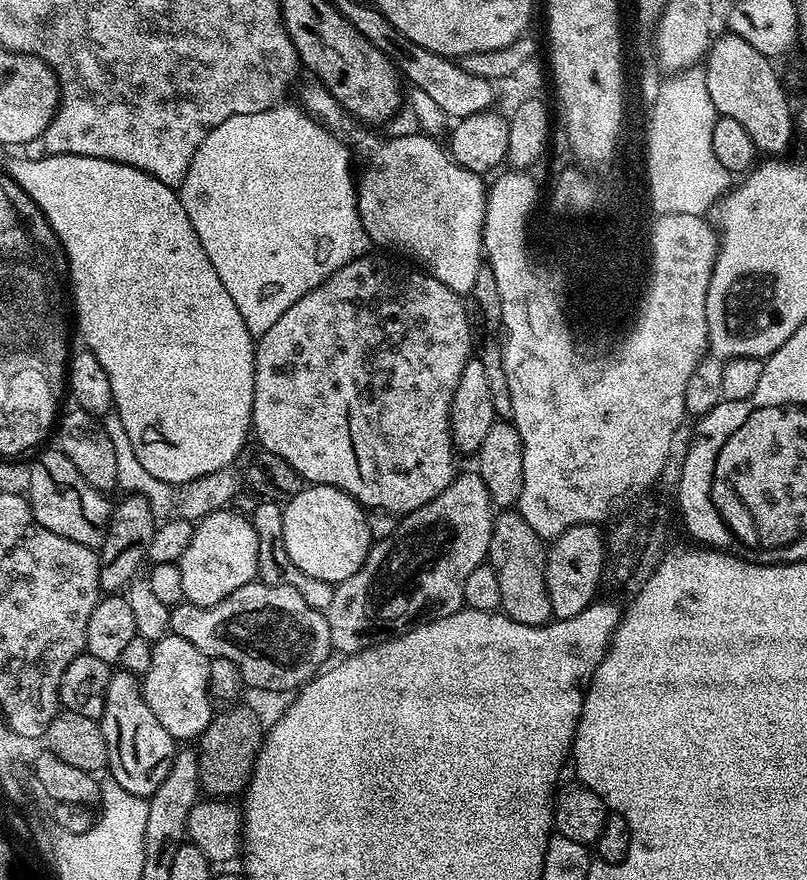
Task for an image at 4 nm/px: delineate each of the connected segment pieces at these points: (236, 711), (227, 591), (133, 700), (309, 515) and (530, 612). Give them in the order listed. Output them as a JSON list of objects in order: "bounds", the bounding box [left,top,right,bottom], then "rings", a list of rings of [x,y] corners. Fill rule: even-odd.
[{"bounds":[198,702,266,798],"rings":[[[236,702],[225,712],[217,711],[206,730],[198,737],[198,759],[200,761],[200,787],[212,798],[236,798],[248,786],[248,779],[252,776],[252,763],[260,753],[261,743],[266,735],[265,725],[260,725],[260,716],[252,708],[247,708],[244,702]]]},{"bounds":[178,510,258,608],"rings":[[[233,510],[212,512],[193,527],[190,544],[178,561],[182,570],[182,590],[184,600],[203,608],[213,608],[218,602],[225,600],[234,590],[253,583],[257,579],[258,566],[258,534],[254,534],[251,519],[241,516]]]},{"bounds":[100,671,178,797],"rings":[[[113,671],[106,690],[106,706],[100,716],[100,729],[106,738],[108,767],[111,779],[116,780],[123,790],[140,797],[150,797],[164,781],[164,772],[160,771],[171,761],[178,751],[177,741],[154,718],[146,698],[141,681],[130,672]]]},{"bounds":[283,484,374,586],"rings":[[[325,484],[304,486],[287,503],[283,505],[284,537],[286,554],[290,554],[294,566],[333,586],[353,576],[374,543],[372,528],[360,503],[342,489]]]},{"bounds":[487,510,553,626],"rings":[[[500,510],[495,513],[487,563],[491,564],[498,574],[498,586],[502,586],[500,608],[503,615],[514,622],[522,622],[526,626],[538,626],[553,619],[544,577],[545,555],[545,541],[541,540],[537,532],[530,530],[530,522],[522,518],[520,511]]]}]

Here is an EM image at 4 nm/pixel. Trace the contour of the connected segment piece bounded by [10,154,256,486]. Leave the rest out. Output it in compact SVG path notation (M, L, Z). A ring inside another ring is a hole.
M40 154L36 157L40 162L38 166L16 166L10 175L14 183L22 186L26 194L30 194L39 215L48 219L47 227L55 232L59 247L64 247L64 256L68 259L68 276L72 279L72 300L76 303L76 328L84 339L83 347L92 352L94 358L98 358L98 366L102 366L102 370L106 370L106 378L110 378L114 412L120 415L120 424L132 447L133 458L140 463L146 475L173 486L235 465L236 455L243 450L244 439L247 436L249 439L252 426L256 344L250 330L246 330L246 322L242 322L242 314L238 314L238 306L226 291L226 284L222 278L218 278L210 258L206 258L206 250L202 250L202 242L198 242L198 234L194 234L194 226L190 226L190 214L186 206L182 206L179 191L173 185L158 182L158 178L134 166L106 158L55 154Z

